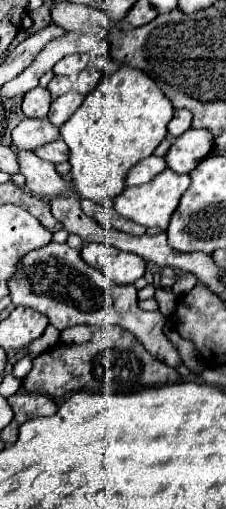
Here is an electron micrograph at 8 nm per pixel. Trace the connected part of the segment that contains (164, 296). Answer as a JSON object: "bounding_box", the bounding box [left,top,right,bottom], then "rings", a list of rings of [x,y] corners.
{"bounding_box":[154,287,176,317],"rings":[[[158,287],[154,299],[158,301],[158,305],[160,305],[160,313],[162,313],[164,317],[168,317],[168,315],[174,311],[174,307],[176,307],[176,295],[174,295],[170,289]]]}

